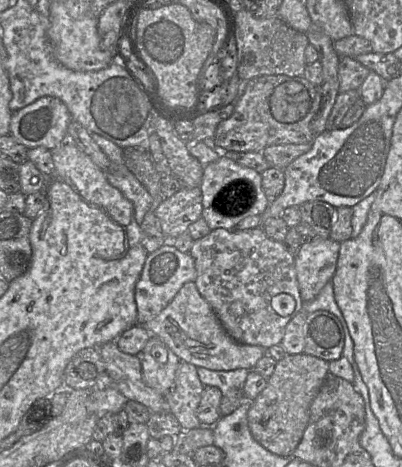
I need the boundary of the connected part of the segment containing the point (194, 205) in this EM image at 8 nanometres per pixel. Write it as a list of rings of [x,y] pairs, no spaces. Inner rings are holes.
[[[200,186],[182,187],[166,197],[155,209],[161,230],[168,241],[188,232],[189,226],[202,217],[202,191]]]

